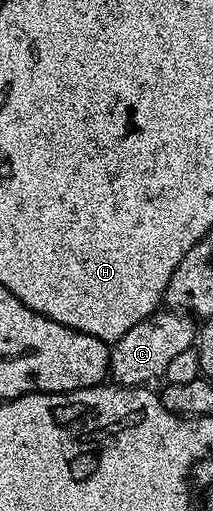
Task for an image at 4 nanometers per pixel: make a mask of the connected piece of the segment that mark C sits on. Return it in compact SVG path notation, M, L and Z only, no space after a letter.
M163 308L136 323L132 331L124 331L122 338L113 342L110 350L109 376L120 385L142 387L147 383L154 383L150 381L156 380L157 377L159 380L165 374L169 361L175 355L181 355L184 351L195 348L195 345L195 318L185 311Z

